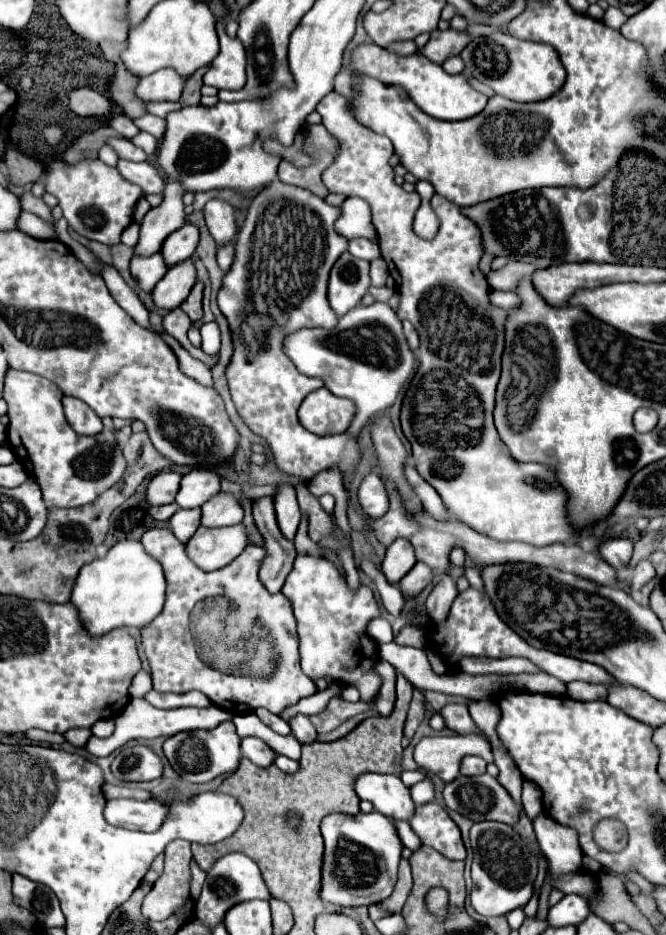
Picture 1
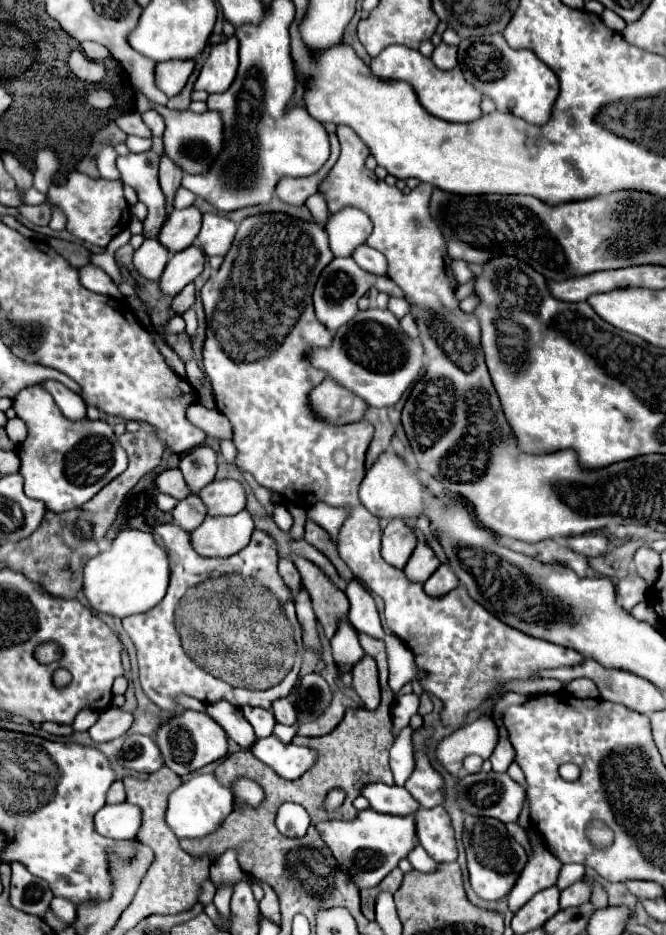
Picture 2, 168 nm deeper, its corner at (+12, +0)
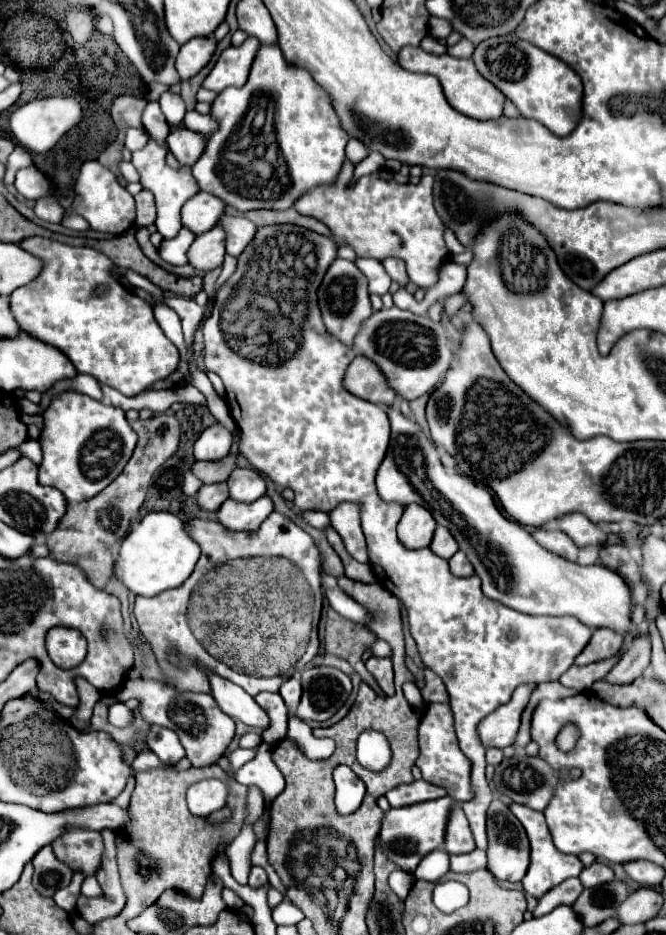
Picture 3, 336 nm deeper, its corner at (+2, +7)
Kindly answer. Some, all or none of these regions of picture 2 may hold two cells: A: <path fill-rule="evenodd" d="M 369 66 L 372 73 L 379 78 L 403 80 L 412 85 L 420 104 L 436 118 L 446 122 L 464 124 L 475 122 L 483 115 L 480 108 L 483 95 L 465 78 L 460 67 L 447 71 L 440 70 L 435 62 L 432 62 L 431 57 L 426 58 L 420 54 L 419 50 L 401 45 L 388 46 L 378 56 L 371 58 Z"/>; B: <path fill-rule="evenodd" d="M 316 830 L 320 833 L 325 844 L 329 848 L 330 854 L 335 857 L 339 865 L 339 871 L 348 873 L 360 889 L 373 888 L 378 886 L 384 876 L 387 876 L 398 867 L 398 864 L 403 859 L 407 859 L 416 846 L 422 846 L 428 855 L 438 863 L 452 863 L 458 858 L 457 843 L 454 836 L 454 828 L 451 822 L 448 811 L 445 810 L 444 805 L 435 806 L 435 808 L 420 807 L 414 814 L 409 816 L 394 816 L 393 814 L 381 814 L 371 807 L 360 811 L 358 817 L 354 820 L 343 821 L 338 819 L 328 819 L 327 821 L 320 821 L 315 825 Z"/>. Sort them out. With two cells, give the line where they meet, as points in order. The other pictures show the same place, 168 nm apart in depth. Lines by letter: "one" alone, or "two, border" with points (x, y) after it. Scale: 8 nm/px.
A: one
B: two, border (413, 814), (417, 842), (419, 844)

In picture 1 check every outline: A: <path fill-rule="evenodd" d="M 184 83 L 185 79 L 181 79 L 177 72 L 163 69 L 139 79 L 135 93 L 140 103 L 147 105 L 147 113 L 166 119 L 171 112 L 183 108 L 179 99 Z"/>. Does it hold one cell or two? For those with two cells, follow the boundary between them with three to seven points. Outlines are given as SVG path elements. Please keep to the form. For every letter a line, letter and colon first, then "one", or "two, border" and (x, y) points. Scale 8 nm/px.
A: two, border (178, 101), (163, 100), (146, 104)

